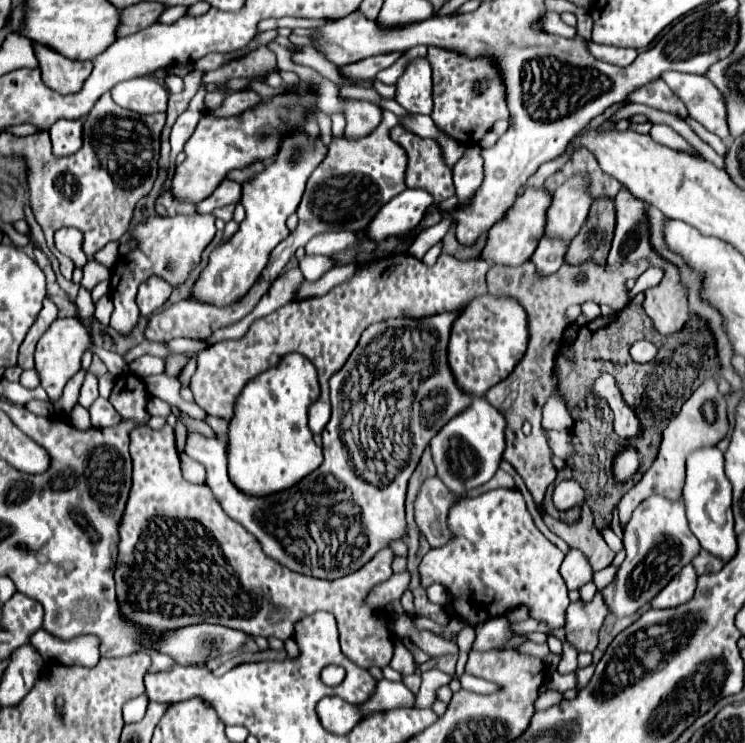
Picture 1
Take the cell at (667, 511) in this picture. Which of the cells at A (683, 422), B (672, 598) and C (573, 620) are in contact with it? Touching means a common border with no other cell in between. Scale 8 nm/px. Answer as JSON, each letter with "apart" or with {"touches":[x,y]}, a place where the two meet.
{"A":{"touches":[645,499]},"B":{"touches":[668,583]},"C":{"touches":[603,601]}}

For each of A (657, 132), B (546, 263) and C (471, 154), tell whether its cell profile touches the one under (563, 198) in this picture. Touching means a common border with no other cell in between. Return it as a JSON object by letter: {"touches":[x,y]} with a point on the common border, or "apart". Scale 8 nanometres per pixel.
{"A":"apart","B":{"touches":[556,238]},"C":"apart"}

